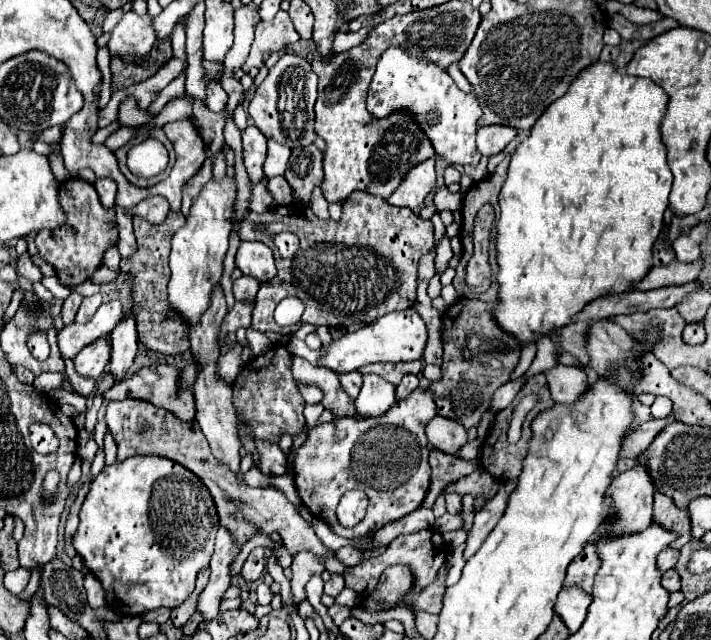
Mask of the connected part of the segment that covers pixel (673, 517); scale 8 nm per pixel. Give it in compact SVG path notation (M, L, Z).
M662 493L654 495L654 513L652 523L664 525L664 529L678 533L678 539L672 541L672 549L682 549L690 539L690 517L688 511L682 511L674 505L674 501Z

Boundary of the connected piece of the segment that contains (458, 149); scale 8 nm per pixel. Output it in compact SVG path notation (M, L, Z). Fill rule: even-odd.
M398 47L386 49L376 65L366 105L374 117L386 117L392 111L410 113L432 141L438 157L450 165L478 165L480 153L474 143L478 129L476 121L482 115L478 97L460 91L452 77L438 65L432 65L432 61L412 57Z

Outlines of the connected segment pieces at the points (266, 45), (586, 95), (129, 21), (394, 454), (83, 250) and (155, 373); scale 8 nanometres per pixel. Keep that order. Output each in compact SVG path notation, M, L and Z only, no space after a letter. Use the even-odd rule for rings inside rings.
M278 11L278 15L272 21L258 21L254 43L250 49L250 55L246 63L242 65L242 71L248 73L252 67L264 65L264 51L280 51L280 47L288 47L290 43L296 43L300 35L296 33L292 19L286 11Z
M594 63L586 67L570 85L568 93L556 99L536 121L530 137L522 141L512 155L508 167L508 179L500 191L500 219L496 221L496 263L498 263L498 305L492 309L496 323L504 333L512 333L520 345L536 343L536 335L548 335L554 329L562 329L570 319L584 309L590 301L606 295L622 295L632 289L634 283L642 281L652 267L652 245L662 229L662 215L668 207L668 195L672 189L672 171L666 163L666 147L660 141L660 121L664 117L668 97L660 85L642 77L620 75L612 63Z
M128 11L112 29L108 45L110 57L134 55L134 63L144 63L154 47L154 31L150 29L150 17Z
M416 387L406 399L388 409L384 417L338 419L314 427L302 447L294 449L294 483L302 505L322 519L332 533L354 539L372 529L396 521L422 505L430 487L426 423L436 415L430 387ZM348 489L362 489L370 503L366 517L346 529L336 519L336 505Z
M70 179L66 181L66 185L60 185L60 205L64 213L68 213L68 221L60 229L38 231L34 243L38 245L40 257L44 257L58 271L56 275L60 283L72 287L94 275L94 271L102 263L104 251L116 245L118 231L116 227L108 227L108 221L114 221L114 209L104 209L98 201L94 185L82 179Z
M148 365L148 367L142 367L138 373L134 373L132 377L124 379L122 383L118 383L110 391L106 391L104 399L106 401L142 399L142 401L148 401L148 403L152 403L156 407L172 411L182 421L194 421L194 413L196 413L194 395L192 395L192 391L180 391L180 387L178 387L178 369L172 367L172 365Z

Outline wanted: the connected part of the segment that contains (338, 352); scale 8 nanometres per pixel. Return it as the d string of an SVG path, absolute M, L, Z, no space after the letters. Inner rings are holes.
M410 307L404 311L388 313L358 331L352 331L352 333L342 335L340 339L334 339L330 345L322 345L324 355L318 359L318 367L326 367L336 373L350 373L350 371L356 371L364 365L378 363L378 361L398 363L398 361L422 359L426 339L428 339L426 323L418 315L418 311L414 307Z

